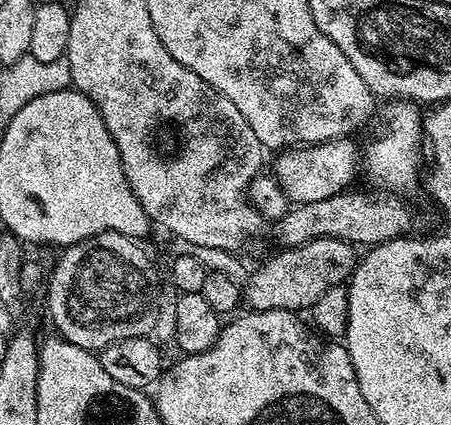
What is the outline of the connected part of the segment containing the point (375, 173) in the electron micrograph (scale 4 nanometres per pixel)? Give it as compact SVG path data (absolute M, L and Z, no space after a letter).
M407 99L388 101L384 105L380 115L381 131L362 147L362 175L381 192L408 193L404 191L414 190L422 179L422 111L415 102Z

